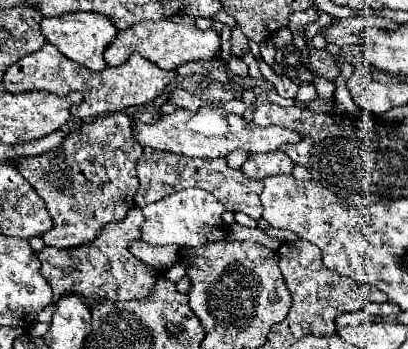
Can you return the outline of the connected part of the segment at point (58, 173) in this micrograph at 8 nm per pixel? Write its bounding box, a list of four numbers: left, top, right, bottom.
[18,113,142,249]

